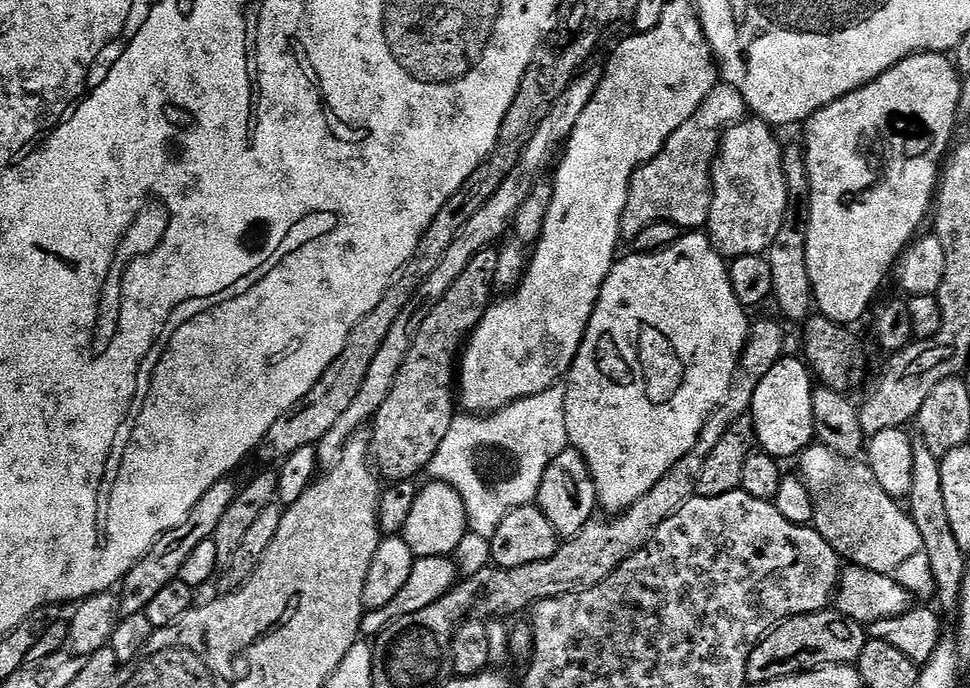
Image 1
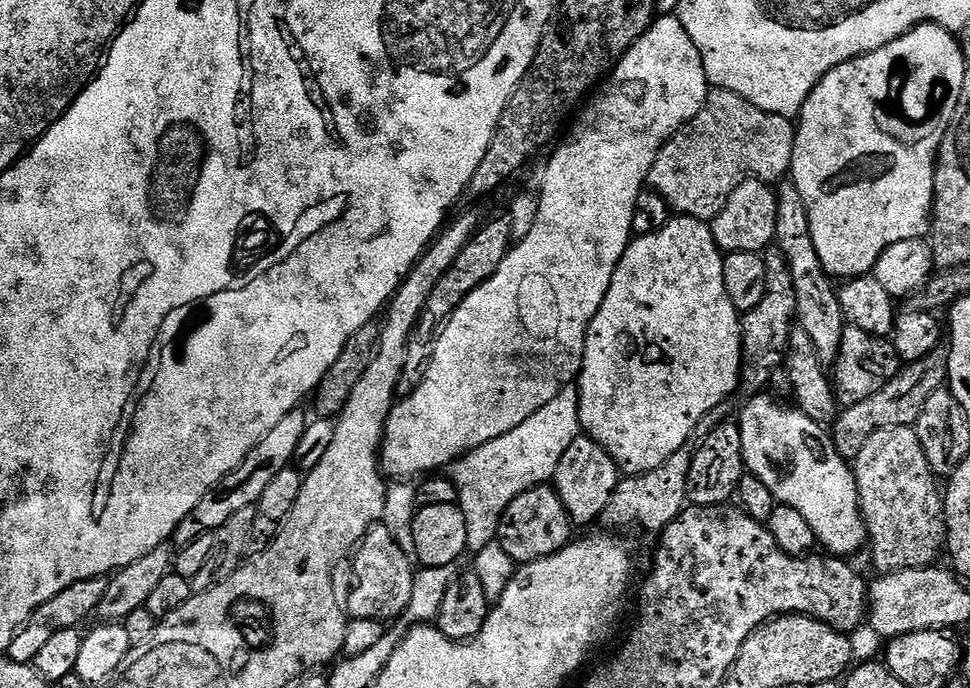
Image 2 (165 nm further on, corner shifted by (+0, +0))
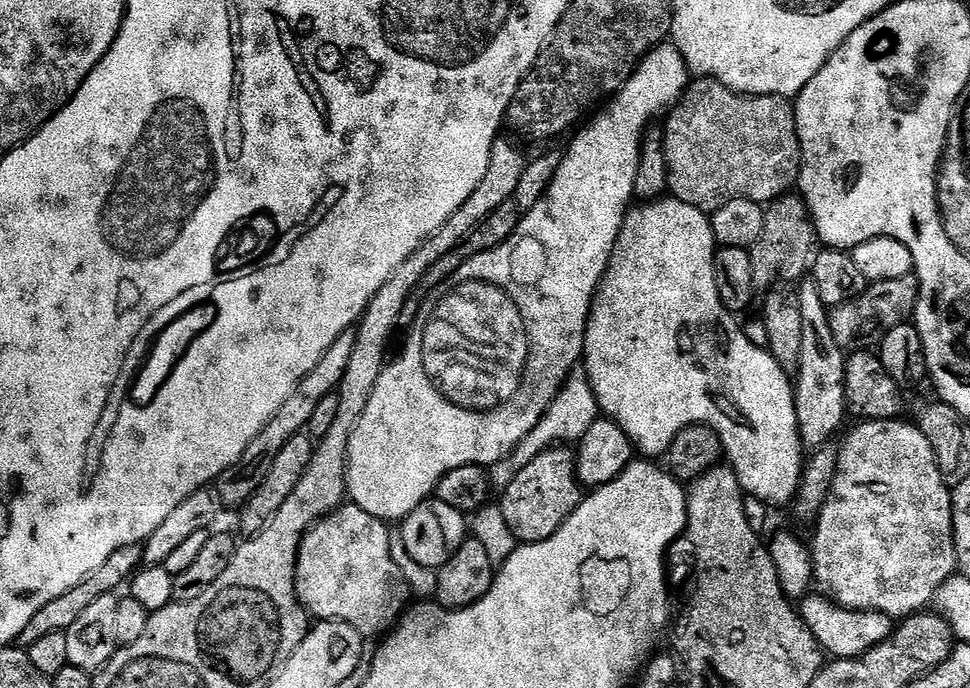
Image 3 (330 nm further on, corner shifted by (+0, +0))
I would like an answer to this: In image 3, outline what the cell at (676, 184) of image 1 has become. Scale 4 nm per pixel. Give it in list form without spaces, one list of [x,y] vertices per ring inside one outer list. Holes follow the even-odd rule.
[[[696,78],[689,83],[680,103],[667,113],[663,124],[668,190],[675,199],[686,202],[686,206],[694,206],[709,214],[717,212],[731,200],[749,200],[767,206],[797,187],[800,178],[800,139],[796,129],[796,110],[791,99],[782,96],[743,96],[717,80]]]

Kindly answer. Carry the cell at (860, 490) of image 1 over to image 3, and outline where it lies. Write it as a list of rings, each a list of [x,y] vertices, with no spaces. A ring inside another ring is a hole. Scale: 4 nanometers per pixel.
[[[675,198],[644,202],[636,207],[624,217],[624,229],[620,231],[620,237],[616,240],[608,270],[600,282],[600,290],[592,301],[592,313],[588,316],[588,329],[584,335],[582,366],[588,371],[590,386],[594,390],[601,413],[618,426],[622,426],[622,430],[626,430],[633,449],[644,458],[663,457],[667,453],[670,442],[674,442],[674,438],[678,438],[678,434],[690,426],[695,424],[710,426],[718,434],[727,463],[734,470],[734,474],[738,474],[738,482],[744,487],[747,495],[756,496],[769,506],[791,505],[800,491],[806,463],[806,449],[800,440],[798,430],[794,380],[789,373],[782,370],[782,366],[778,366],[778,362],[768,353],[767,347],[759,348],[750,342],[744,333],[741,321],[722,302],[718,294],[718,282],[714,282],[714,258],[718,245],[714,238],[709,213],[698,210],[694,206],[686,206],[686,202]]]

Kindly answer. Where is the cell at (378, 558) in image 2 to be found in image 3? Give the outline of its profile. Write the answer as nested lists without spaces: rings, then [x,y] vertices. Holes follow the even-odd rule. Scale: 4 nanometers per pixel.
[[[351,502],[345,503],[335,514],[313,524],[312,529],[304,535],[304,541],[300,544],[300,554],[296,559],[296,597],[300,599],[300,604],[304,607],[309,617],[315,618],[320,622],[341,620],[344,624],[354,626],[354,630],[358,630],[361,636],[365,638],[380,635],[380,637],[383,637],[385,634],[391,633],[400,617],[404,615],[409,607],[410,591],[407,580],[403,577],[402,570],[398,568],[397,562],[394,562],[394,558],[391,557],[391,546],[394,543],[394,536],[392,537],[388,533],[388,528],[389,525],[385,521],[374,518],[374,514],[366,514],[366,510],[362,510],[357,504]]]

